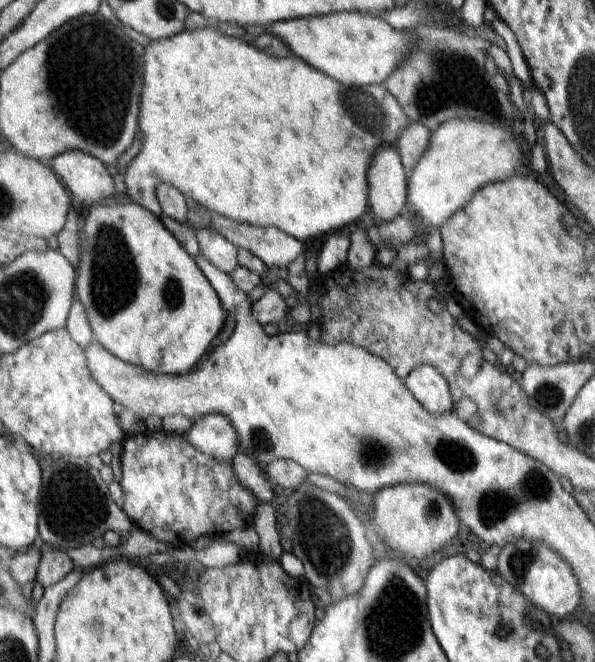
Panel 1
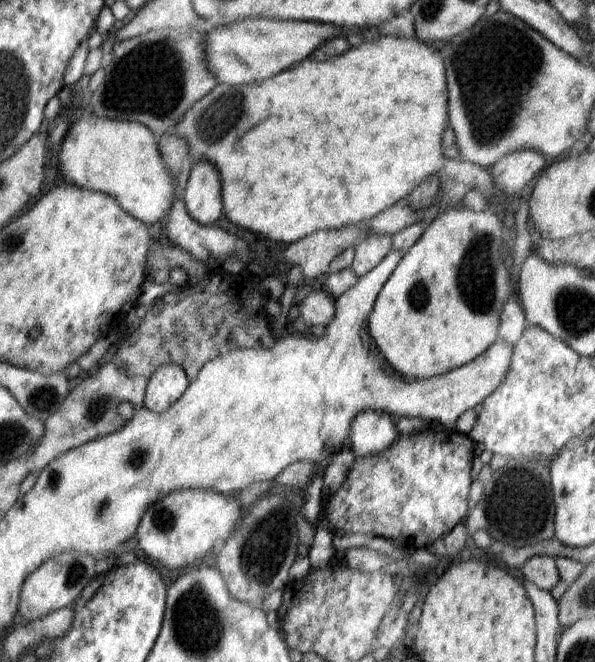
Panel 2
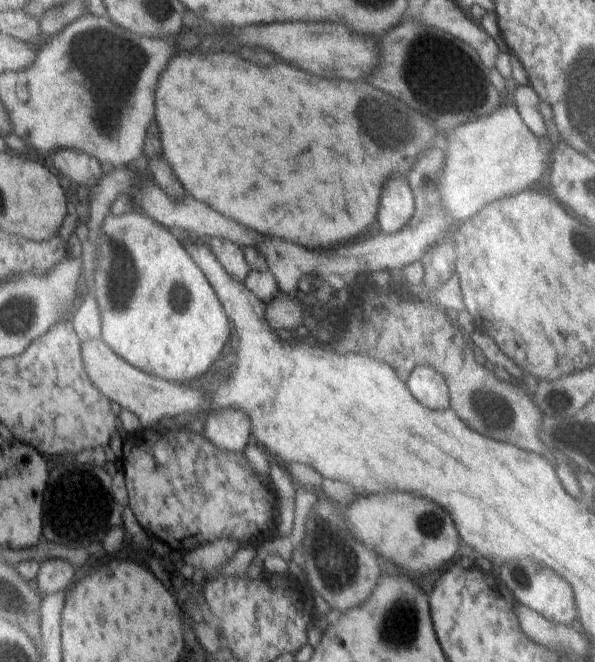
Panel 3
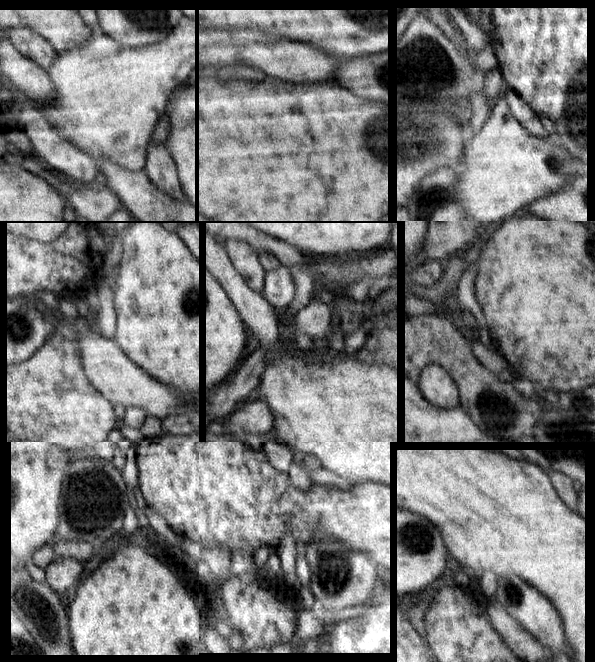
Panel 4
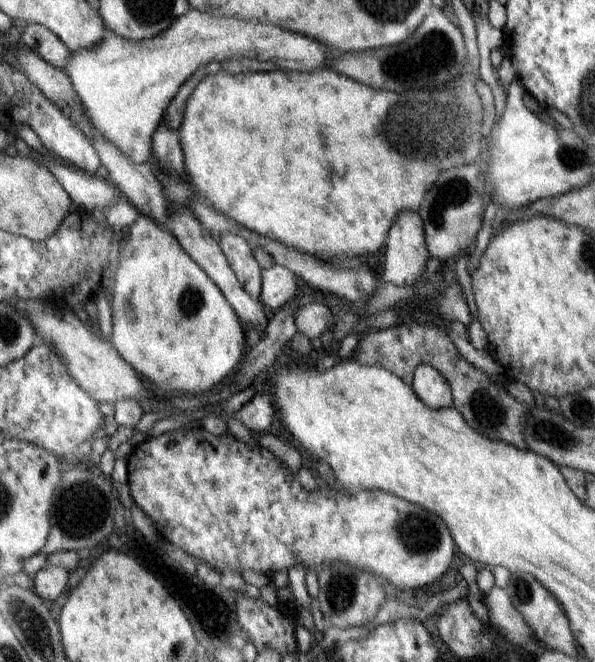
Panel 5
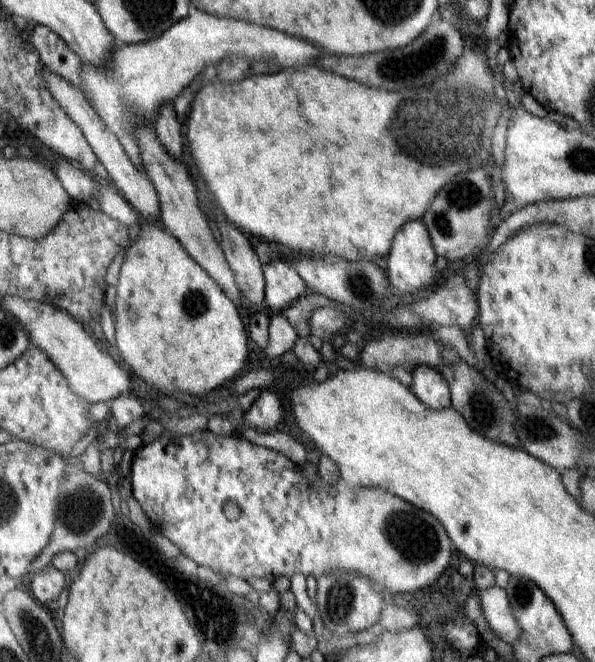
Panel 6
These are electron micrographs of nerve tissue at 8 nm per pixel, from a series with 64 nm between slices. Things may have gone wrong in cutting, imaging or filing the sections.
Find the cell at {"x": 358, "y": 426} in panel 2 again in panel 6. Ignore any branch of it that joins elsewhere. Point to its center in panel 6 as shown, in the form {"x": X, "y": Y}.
{"x": 266, "y": 414}

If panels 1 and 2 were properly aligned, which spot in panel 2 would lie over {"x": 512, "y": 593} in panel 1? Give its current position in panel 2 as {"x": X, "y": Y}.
{"x": 82, "y": 593}

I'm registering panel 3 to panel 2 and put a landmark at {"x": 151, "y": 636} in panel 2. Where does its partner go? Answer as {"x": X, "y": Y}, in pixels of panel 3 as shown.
{"x": 443, "y": 636}

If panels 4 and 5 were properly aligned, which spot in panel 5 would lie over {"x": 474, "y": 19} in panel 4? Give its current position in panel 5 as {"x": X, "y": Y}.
{"x": 482, "y": 11}

